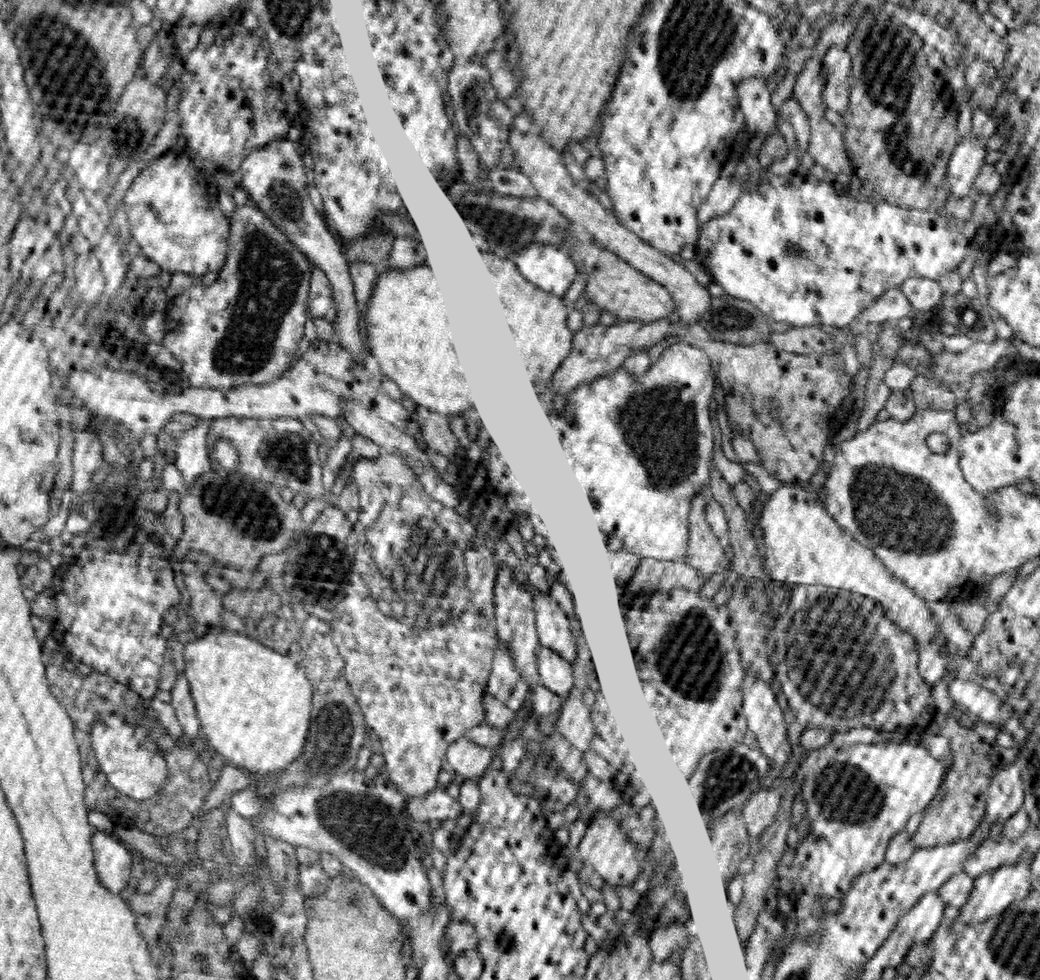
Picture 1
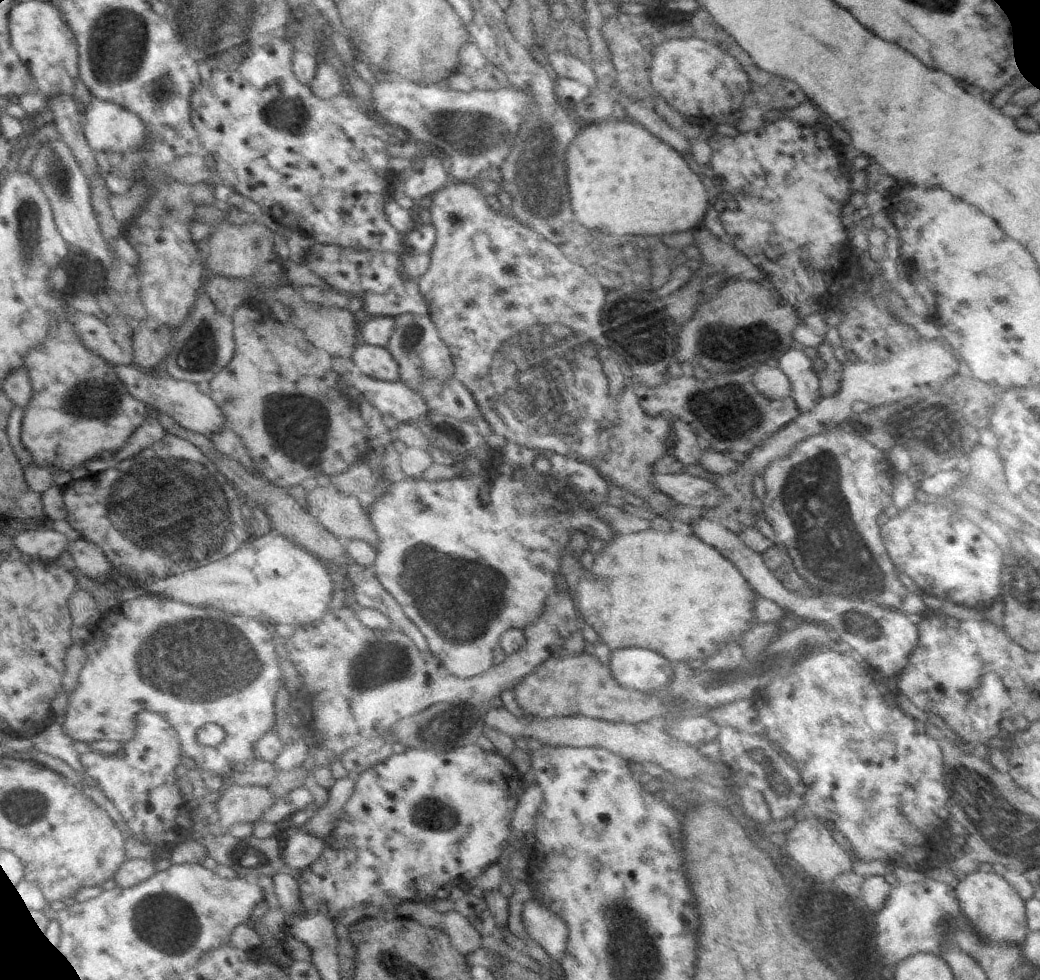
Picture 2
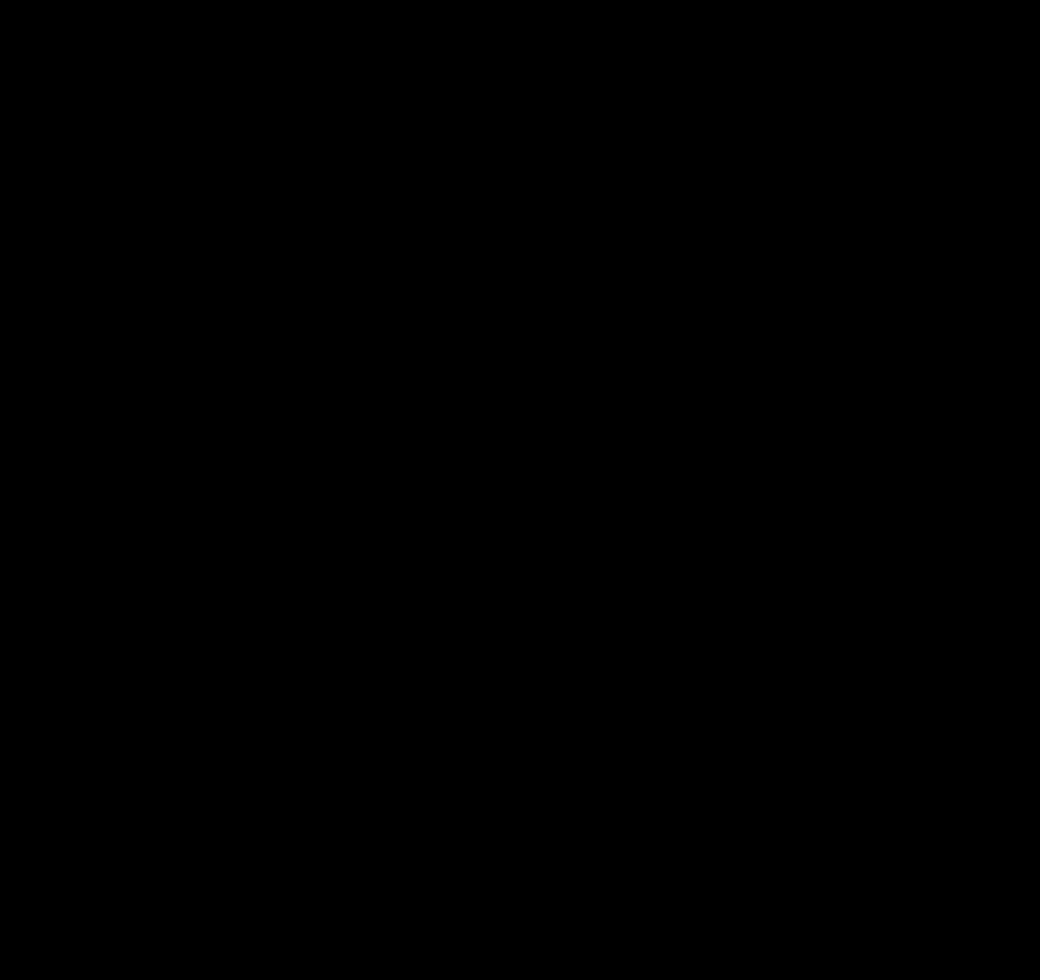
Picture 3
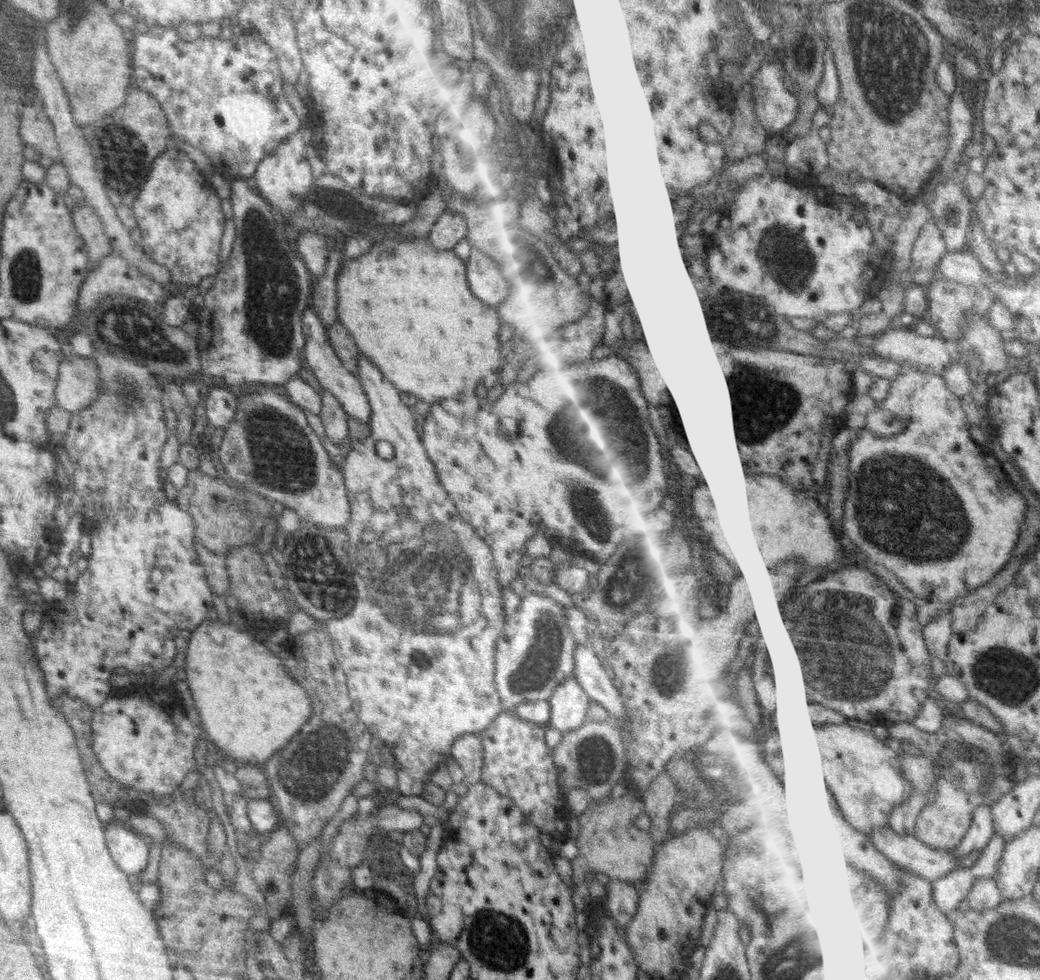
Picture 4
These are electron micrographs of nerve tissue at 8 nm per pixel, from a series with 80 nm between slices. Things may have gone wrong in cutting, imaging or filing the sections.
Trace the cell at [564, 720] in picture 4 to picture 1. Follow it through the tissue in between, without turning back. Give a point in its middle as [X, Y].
[557, 675]

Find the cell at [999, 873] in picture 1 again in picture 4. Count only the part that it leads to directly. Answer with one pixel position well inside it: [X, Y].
[1022, 858]

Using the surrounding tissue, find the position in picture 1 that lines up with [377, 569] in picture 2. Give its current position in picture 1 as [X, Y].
[708, 490]

